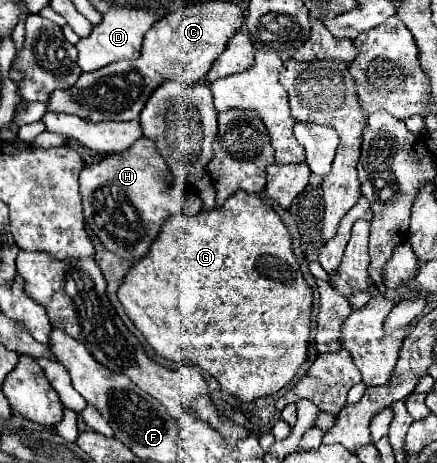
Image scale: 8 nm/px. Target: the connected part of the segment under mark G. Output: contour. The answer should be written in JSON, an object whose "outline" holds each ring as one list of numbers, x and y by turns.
{"outline":[[210,176,196,180,194,188,206,210,196,216,176,214,164,222,148,254,134,262,124,276,118,300,158,356,198,366,214,376,222,390,242,402,252,402,260,396,276,394,290,384,306,360,312,290,302,278,292,254,286,226,258,194,238,190,224,206,216,208,216,192]]}

